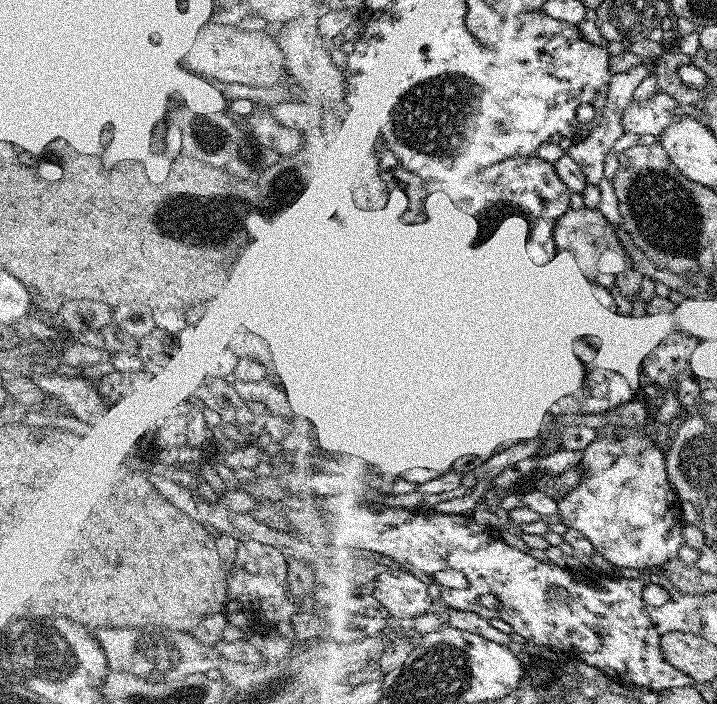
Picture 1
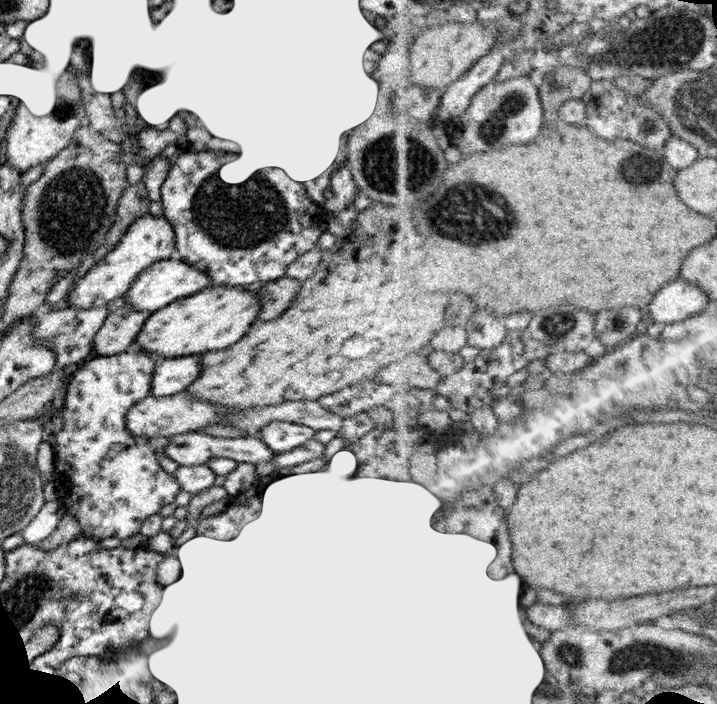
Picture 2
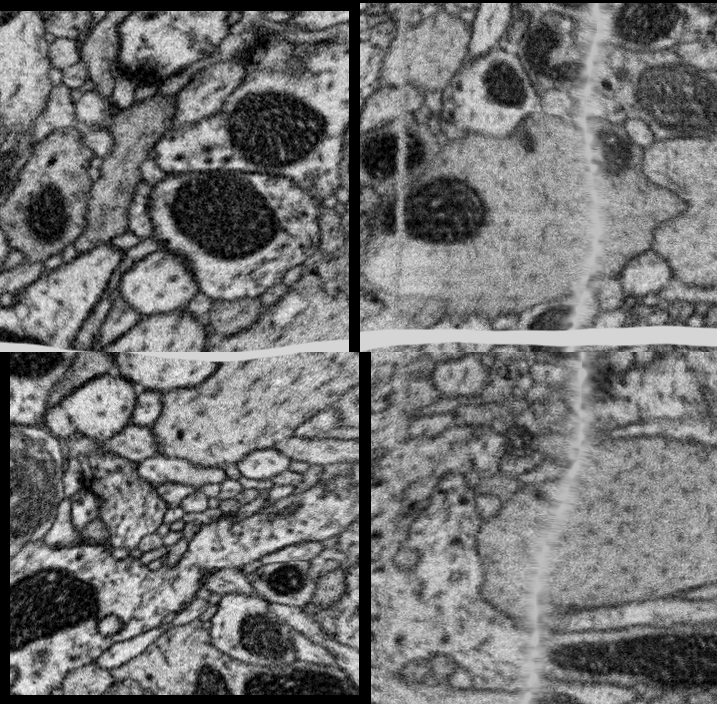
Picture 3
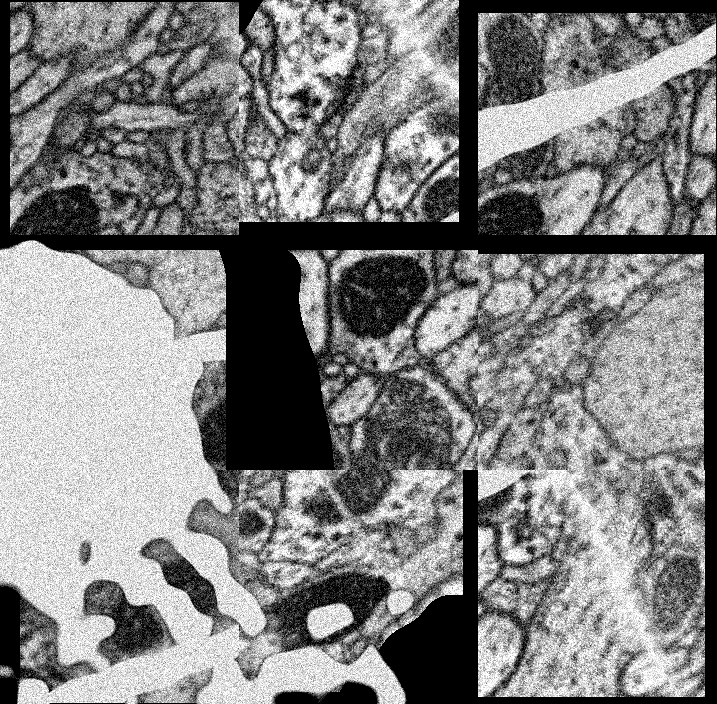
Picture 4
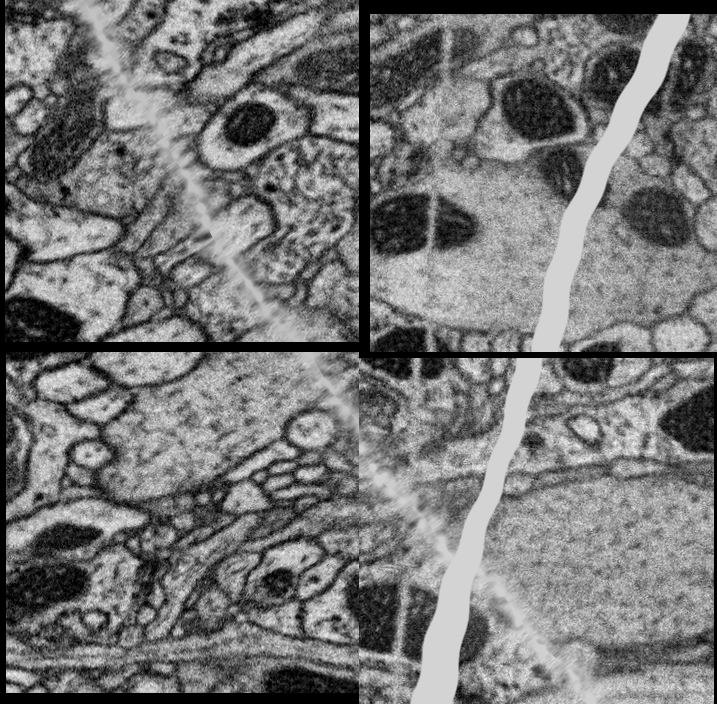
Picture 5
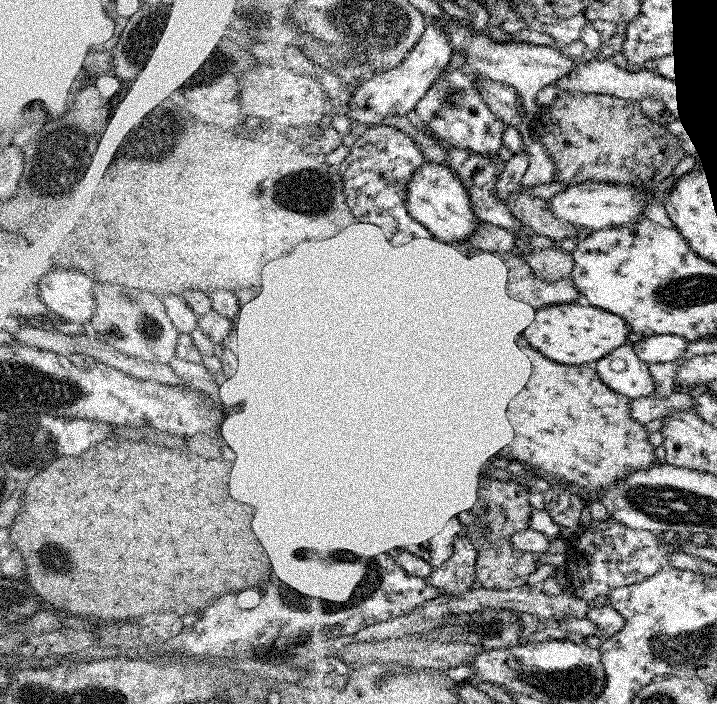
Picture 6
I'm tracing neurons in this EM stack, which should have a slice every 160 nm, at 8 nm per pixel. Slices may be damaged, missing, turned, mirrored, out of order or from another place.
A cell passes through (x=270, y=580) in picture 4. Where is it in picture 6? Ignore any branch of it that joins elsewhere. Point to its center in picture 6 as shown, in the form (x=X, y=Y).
(x=456, y=575)

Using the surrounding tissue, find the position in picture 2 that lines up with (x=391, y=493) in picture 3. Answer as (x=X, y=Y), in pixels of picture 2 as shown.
(x=403, y=470)

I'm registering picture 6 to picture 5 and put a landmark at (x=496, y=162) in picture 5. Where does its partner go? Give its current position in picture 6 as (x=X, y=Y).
(x=209, y=130)

